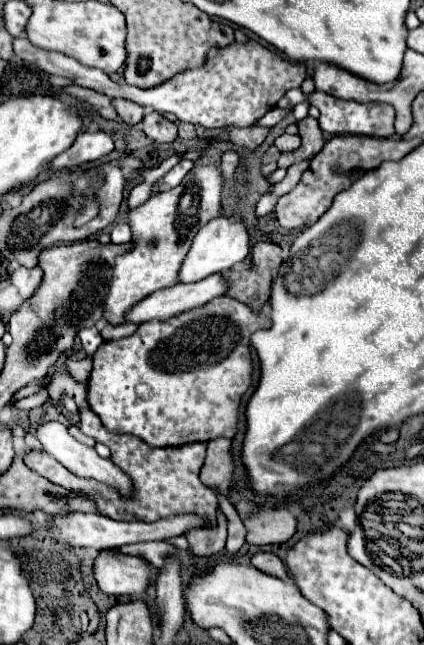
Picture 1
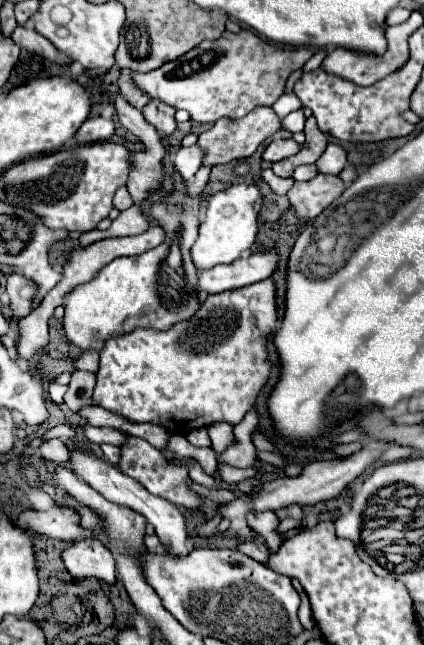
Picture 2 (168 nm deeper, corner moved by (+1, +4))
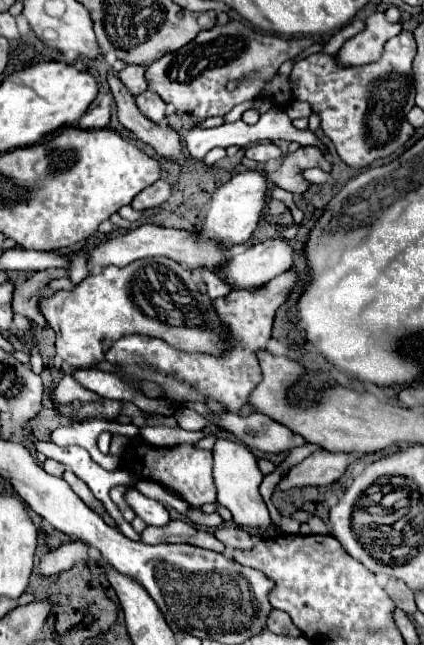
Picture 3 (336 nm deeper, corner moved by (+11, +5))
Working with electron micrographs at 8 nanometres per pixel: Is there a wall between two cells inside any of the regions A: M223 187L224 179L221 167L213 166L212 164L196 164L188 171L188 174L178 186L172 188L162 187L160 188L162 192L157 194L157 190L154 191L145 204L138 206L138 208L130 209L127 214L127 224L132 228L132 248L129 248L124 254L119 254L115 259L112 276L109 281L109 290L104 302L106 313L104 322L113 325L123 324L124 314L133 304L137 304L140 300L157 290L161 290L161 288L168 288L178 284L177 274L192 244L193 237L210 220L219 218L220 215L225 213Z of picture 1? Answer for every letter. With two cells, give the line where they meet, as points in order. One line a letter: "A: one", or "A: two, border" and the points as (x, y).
A: one

